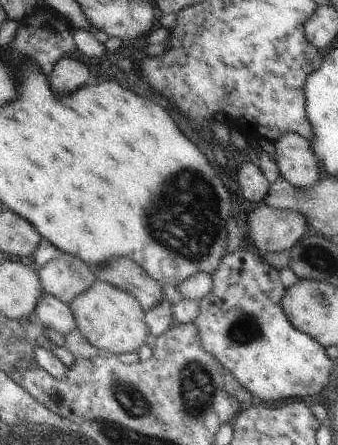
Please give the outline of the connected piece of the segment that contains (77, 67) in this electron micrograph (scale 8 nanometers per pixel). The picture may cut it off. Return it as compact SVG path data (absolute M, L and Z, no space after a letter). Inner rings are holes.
M66 55L54 65L48 81L50 81L50 87L56 93L56 97L64 97L64 95L76 91L84 81L90 83L90 73L88 63Z

